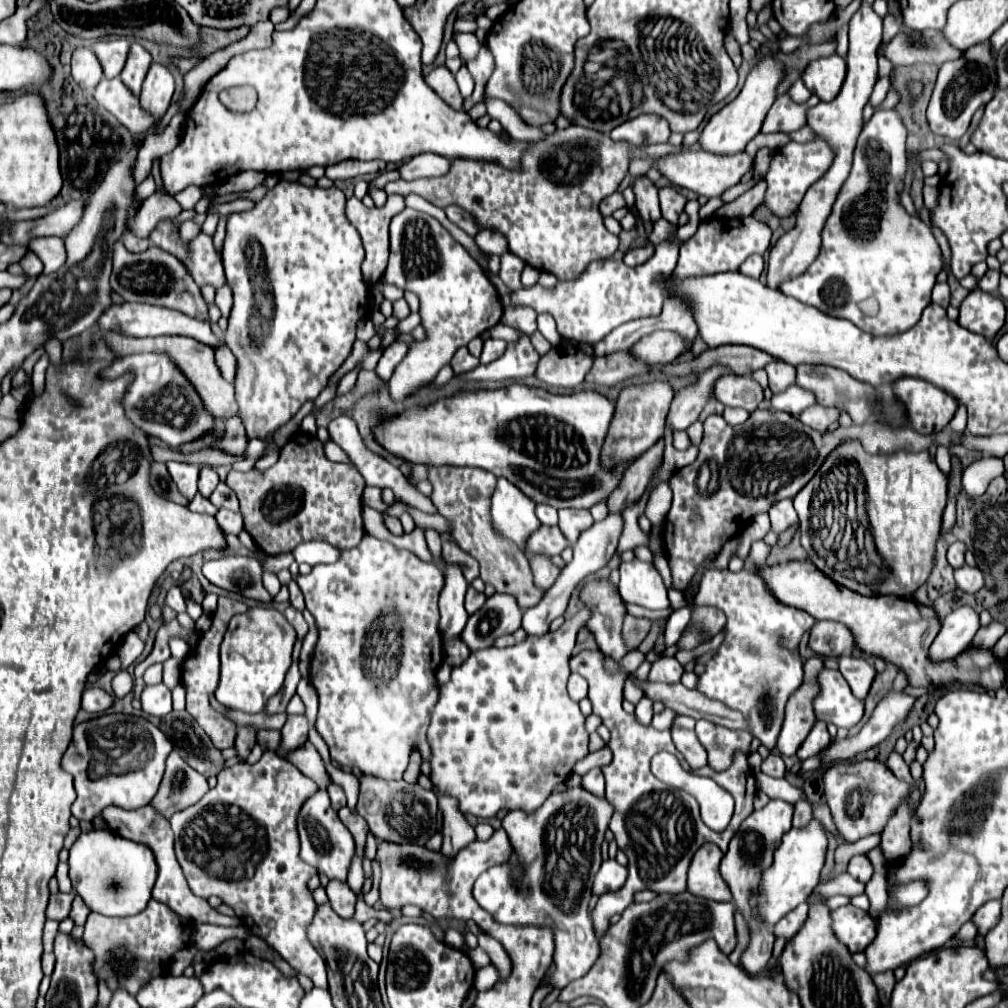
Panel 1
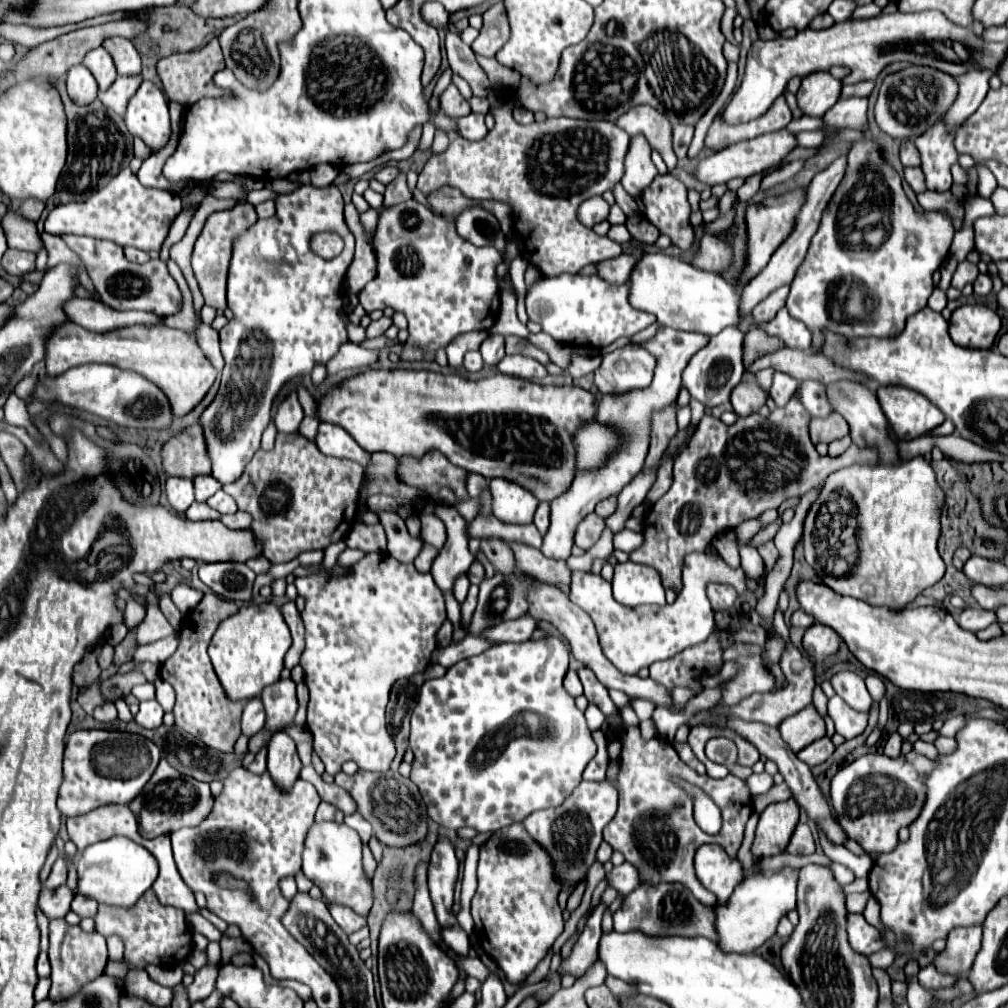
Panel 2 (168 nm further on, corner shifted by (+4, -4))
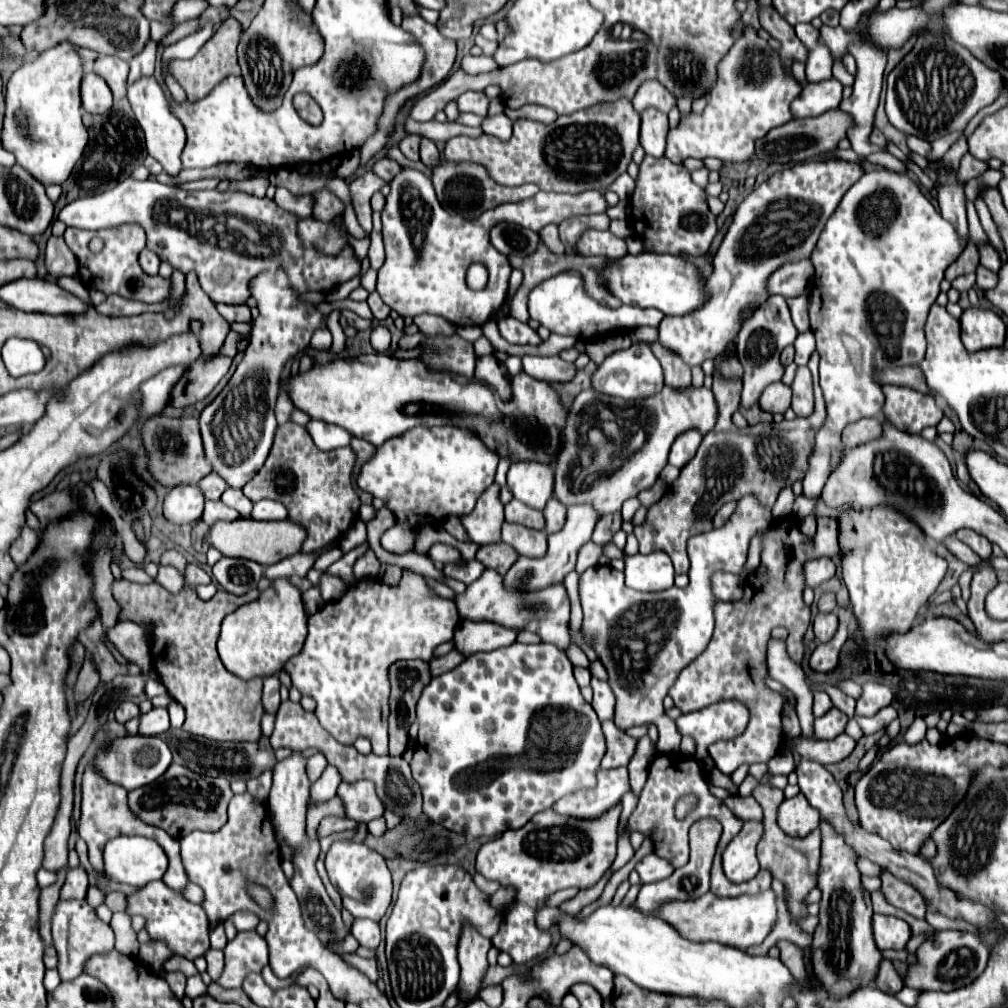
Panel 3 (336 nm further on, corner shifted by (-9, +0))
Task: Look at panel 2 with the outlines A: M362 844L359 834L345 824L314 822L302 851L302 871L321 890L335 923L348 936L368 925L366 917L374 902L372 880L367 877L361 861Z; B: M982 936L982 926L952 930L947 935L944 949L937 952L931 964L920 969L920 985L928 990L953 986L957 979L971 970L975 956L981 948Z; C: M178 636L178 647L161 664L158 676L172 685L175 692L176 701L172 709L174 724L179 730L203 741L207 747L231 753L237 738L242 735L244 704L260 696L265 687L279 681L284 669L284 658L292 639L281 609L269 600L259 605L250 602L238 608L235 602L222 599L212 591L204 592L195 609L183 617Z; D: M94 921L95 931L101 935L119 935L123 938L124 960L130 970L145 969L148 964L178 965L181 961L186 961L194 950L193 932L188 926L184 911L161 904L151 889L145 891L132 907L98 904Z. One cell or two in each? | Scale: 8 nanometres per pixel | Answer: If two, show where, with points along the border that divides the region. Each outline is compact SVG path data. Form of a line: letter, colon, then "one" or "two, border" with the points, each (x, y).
A: two, border (329, 904), (338, 903), (348, 906), (356, 914), (365, 918)
B: two, border (931, 964), (941, 972), (956, 979)
C: two, border (238, 608), (218, 623), (207, 647), (207, 654), (224, 692), (233, 700), (244, 703)
D: one

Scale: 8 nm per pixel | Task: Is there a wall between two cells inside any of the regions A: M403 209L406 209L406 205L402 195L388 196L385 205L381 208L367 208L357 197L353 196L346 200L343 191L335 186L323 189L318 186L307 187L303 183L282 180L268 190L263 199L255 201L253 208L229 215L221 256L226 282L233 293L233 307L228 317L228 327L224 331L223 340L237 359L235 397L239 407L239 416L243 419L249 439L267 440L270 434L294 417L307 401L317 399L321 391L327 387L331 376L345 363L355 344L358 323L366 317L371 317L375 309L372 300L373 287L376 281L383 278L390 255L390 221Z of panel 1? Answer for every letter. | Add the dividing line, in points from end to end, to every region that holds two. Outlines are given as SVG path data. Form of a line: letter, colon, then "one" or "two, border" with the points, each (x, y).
A: two, border (346, 200), (345, 209), (348, 221), (360, 236), (364, 251), (361, 272), (372, 287)

